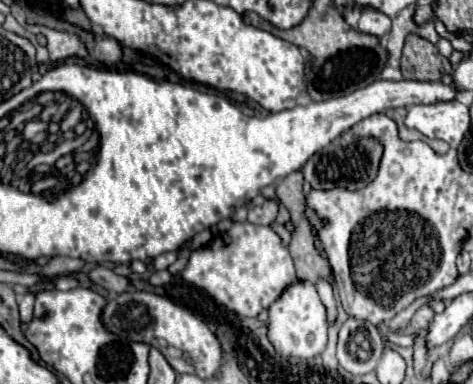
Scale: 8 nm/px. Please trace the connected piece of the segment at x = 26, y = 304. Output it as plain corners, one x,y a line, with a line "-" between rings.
26,293
20,299
20,319
22,319
22,323
28,323
32,319
32,307
34,307
34,293

